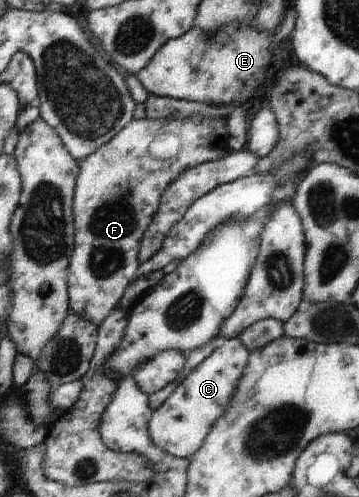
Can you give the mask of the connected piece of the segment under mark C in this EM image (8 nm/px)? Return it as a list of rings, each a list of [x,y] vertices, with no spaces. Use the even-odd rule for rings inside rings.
[[[238,339],[225,340],[198,367],[178,384],[170,397],[152,412],[149,434],[152,443],[163,452],[189,459],[204,443],[214,422],[225,413],[248,363],[249,351]]]

